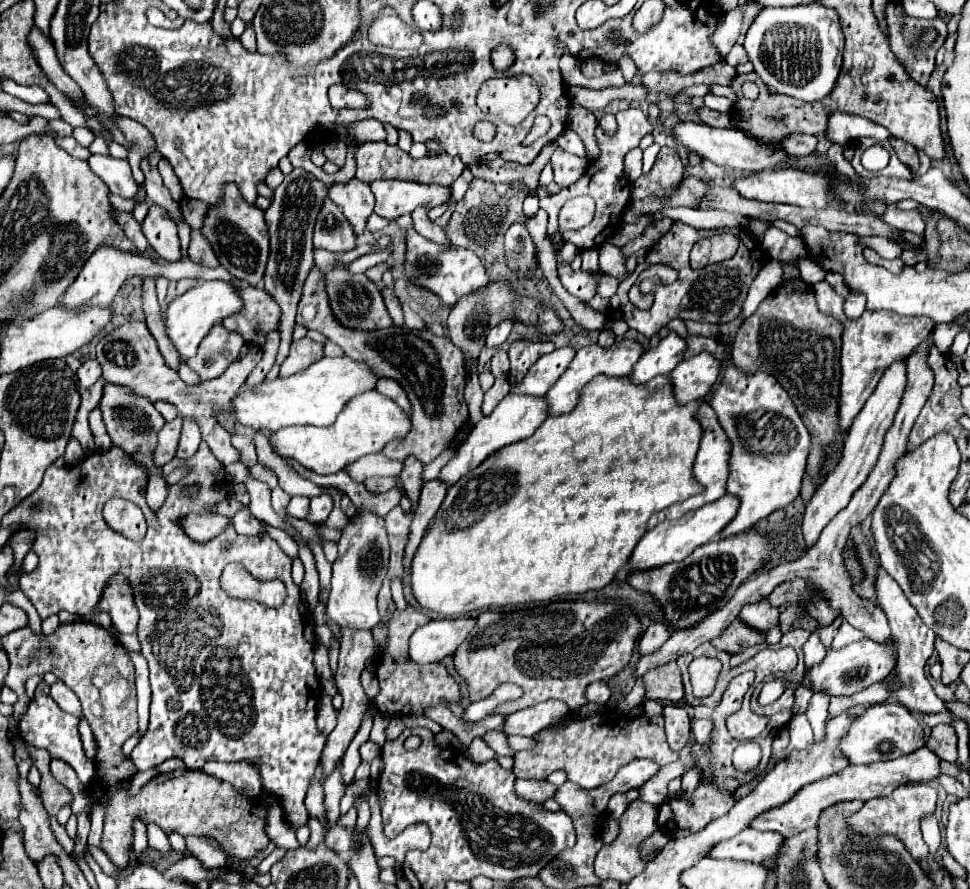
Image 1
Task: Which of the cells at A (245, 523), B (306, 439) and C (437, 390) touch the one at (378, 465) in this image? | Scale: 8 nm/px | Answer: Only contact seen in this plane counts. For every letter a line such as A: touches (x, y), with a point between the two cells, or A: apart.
A: apart
B: touches (362, 457)
C: touches (391, 457)

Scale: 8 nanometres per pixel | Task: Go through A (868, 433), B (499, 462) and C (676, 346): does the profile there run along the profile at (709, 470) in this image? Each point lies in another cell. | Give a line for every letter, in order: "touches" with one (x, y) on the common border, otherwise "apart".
A: apart
B: touches (691, 471)
C: apart

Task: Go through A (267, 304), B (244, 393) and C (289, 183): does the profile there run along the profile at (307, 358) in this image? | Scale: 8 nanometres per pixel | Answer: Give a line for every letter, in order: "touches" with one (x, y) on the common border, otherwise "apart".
A: apart
B: touches (303, 369)
C: touches (289, 352)

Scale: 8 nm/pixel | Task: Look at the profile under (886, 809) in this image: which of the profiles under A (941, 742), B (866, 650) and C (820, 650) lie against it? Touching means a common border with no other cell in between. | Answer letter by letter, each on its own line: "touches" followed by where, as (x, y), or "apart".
A: apart
B: apart
C: apart

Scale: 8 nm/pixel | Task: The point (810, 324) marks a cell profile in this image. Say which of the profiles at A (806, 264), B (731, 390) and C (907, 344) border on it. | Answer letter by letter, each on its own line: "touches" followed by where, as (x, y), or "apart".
A: touches (805, 281)
B: touches (788, 395)
C: touches (839, 354)

